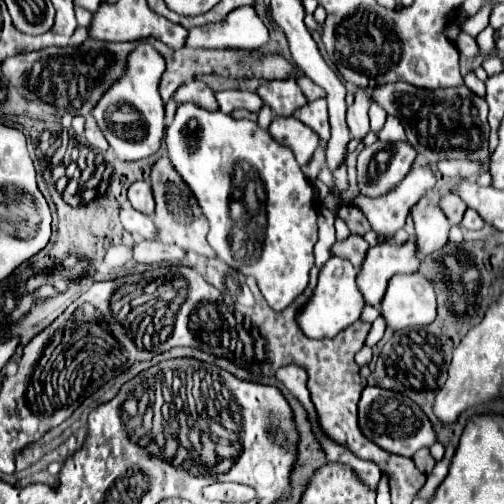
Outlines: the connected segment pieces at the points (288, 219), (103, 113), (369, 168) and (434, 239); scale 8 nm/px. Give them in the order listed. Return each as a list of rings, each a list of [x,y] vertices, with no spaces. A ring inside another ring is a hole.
[[[180,104],[178,112],[174,116],[174,122],[166,130],[166,148],[170,162],[174,170],[180,174],[184,184],[190,188],[194,198],[198,200],[198,206],[202,214],[206,216],[210,224],[208,232],[208,242],[216,252],[216,258],[224,260],[228,266],[234,270],[242,272],[244,276],[254,276],[258,282],[258,288],[262,296],[266,298],[268,306],[274,312],[282,312],[288,308],[308,286],[308,272],[314,266],[314,244],[318,242],[318,210],[316,210],[316,198],[314,198],[314,186],[312,182],[304,176],[300,164],[294,160],[294,154],[290,148],[278,144],[268,130],[262,130],[256,122],[250,120],[234,120],[230,114],[224,112],[208,112],[204,108],[194,108],[194,104]],[[236,162],[248,162],[258,170],[262,186],[266,190],[266,228],[264,228],[264,238],[256,246],[256,258],[254,260],[236,260],[232,252],[232,220],[230,220],[230,202],[232,202],[232,174]]]
[[[138,44],[138,48],[130,54],[128,70],[124,80],[118,80],[102,96],[98,108],[94,108],[92,116],[96,118],[100,130],[104,132],[108,144],[116,152],[120,160],[134,162],[152,156],[164,138],[164,102],[158,94],[158,80],[166,68],[162,56],[150,44]]]
[[[376,142],[374,146],[366,146],[360,154],[358,154],[358,194],[360,196],[368,196],[368,198],[378,198],[388,194],[390,190],[394,190],[402,178],[410,172],[412,164],[414,164],[416,152],[414,148],[410,148],[410,144],[400,142],[398,146],[386,146],[382,142]]]
[[[426,196],[412,208],[412,218],[416,224],[416,244],[420,256],[432,254],[434,250],[442,250],[448,240],[450,222],[438,204],[430,202]]]

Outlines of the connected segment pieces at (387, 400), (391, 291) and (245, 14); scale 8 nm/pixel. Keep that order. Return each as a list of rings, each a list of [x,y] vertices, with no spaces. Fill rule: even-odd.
[[[374,384],[366,386],[358,404],[358,418],[364,436],[368,436],[380,448],[386,448],[388,452],[394,454],[414,456],[414,452],[418,452],[420,448],[432,446],[436,442],[436,432],[430,418],[422,412],[422,408],[414,400],[402,396],[400,392],[392,392]]]
[[[418,272],[396,274],[388,284],[380,312],[392,330],[432,324],[436,318],[434,282]]]
[[[252,6],[232,10],[222,22],[192,28],[186,36],[188,48],[240,48],[254,50],[268,42],[268,28]]]

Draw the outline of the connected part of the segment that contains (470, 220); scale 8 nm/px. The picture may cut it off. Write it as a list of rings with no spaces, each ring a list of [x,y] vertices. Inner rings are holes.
[[[466,210],[466,216],[464,216],[464,220],[462,220],[462,224],[460,226],[464,226],[464,228],[468,228],[468,230],[482,230],[484,228],[484,220],[480,218],[480,214],[476,212],[476,210]]]

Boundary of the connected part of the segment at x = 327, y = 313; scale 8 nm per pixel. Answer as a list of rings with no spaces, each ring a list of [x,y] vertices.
[[[332,256],[322,266],[316,292],[310,298],[310,302],[302,308],[302,312],[298,314],[298,324],[306,332],[306,336],[310,336],[310,338],[334,338],[338,332],[342,332],[344,328],[348,328],[350,324],[354,324],[360,318],[366,302],[362,298],[362,292],[358,290],[356,276],[358,276],[358,270],[344,258]]]

